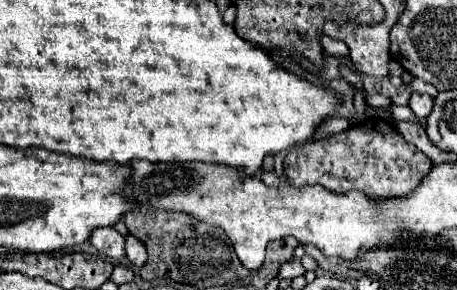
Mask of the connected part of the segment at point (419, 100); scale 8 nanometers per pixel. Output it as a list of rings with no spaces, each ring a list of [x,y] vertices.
[[[413,93],[411,99],[409,99],[409,107],[413,109],[413,113],[419,119],[425,119],[433,109],[433,97],[431,95],[423,95],[423,93]]]

